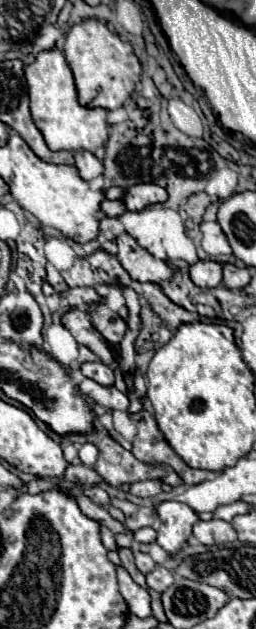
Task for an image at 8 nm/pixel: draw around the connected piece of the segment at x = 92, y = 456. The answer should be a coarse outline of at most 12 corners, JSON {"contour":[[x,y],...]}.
{"contour":[[91,443],[81,445],[79,459],[83,465],[93,467],[97,447]]}

